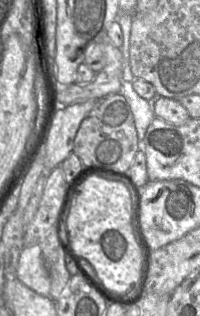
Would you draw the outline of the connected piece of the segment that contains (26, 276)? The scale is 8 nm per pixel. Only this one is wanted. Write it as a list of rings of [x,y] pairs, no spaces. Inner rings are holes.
[[[38,244],[23,247],[16,267],[16,277],[36,293],[50,297],[51,279]]]

